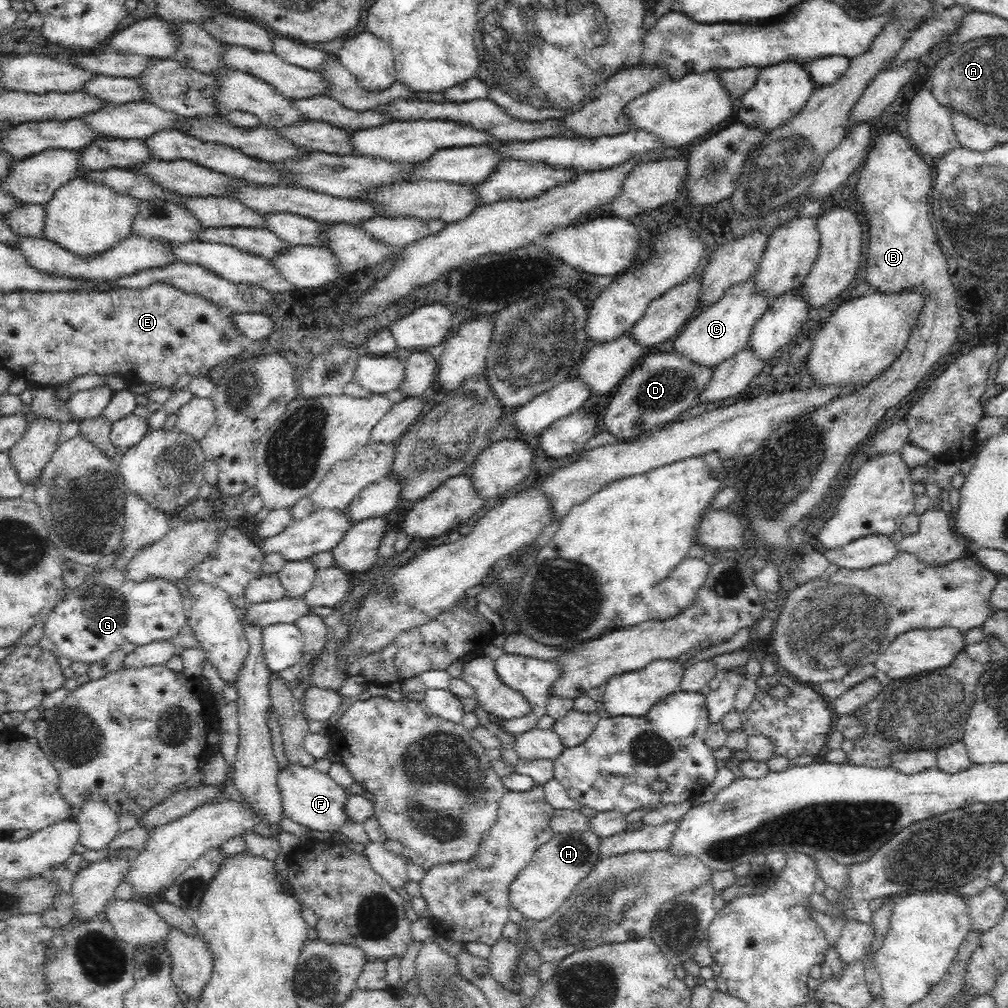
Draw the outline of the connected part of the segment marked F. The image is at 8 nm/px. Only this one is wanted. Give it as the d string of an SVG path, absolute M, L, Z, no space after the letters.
M288 761L284 768L279 769L277 787L281 794L283 814L302 826L334 833L348 819L345 814L345 788L340 787L328 773L324 774L313 766L300 766Z

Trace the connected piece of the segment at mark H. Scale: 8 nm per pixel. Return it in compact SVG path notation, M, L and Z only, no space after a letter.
M590 830L554 833L546 844L536 849L532 860L509 886L511 906L520 911L526 920L540 921L554 914L601 858L600 839Z

